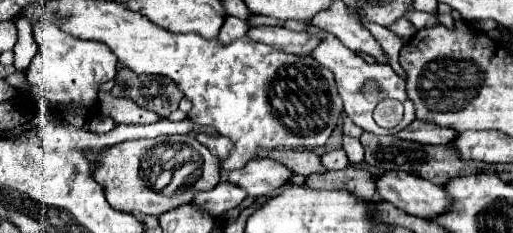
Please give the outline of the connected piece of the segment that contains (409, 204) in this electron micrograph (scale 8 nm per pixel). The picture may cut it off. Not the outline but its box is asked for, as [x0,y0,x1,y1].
[375,171,449,217]

